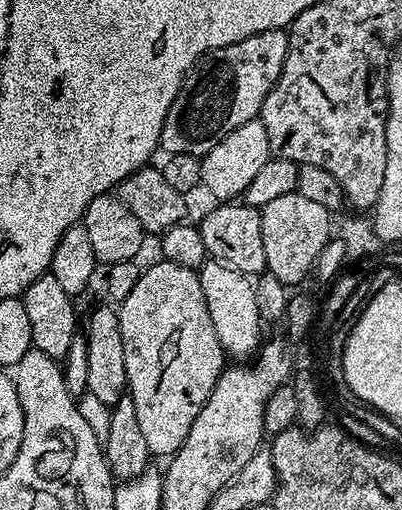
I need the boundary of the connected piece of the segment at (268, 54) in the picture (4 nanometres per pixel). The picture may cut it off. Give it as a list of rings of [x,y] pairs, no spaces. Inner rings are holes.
[[[266,29],[234,45],[209,51],[189,71],[178,97],[174,97],[174,105],[170,105],[162,125],[159,150],[168,155],[203,157],[222,137],[234,133],[238,125],[257,118],[282,73],[287,48],[287,30]]]

